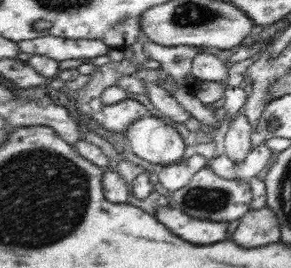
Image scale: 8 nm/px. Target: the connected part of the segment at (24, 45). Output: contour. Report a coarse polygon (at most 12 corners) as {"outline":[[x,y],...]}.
{"outline":[[46,35],[17,42],[17,51],[55,61],[106,55],[103,41]]}

